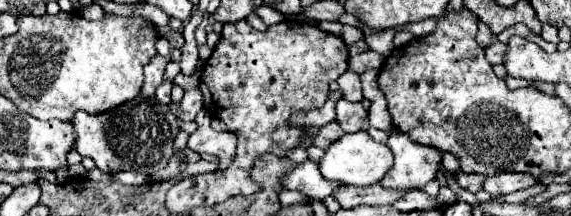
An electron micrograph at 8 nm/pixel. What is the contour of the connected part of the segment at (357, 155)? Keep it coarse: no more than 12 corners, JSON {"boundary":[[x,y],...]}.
{"boundary":[[368,132],[346,134],[320,162],[324,178],[380,182],[394,162]]}

